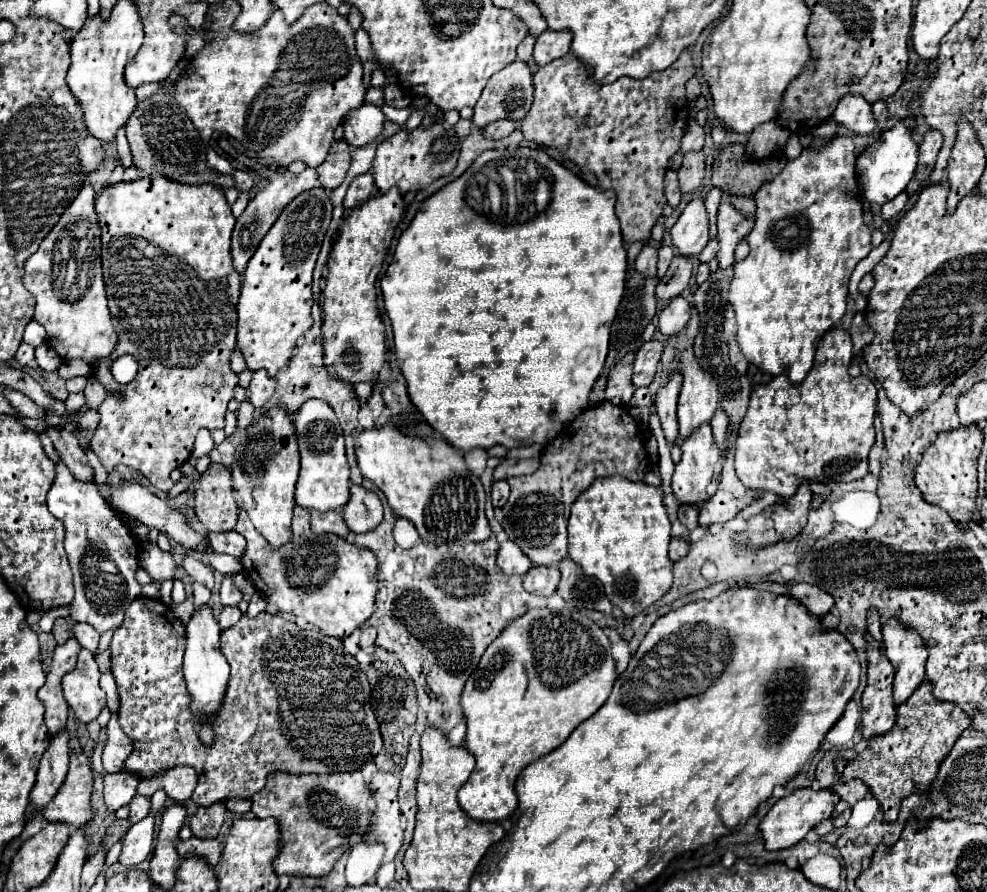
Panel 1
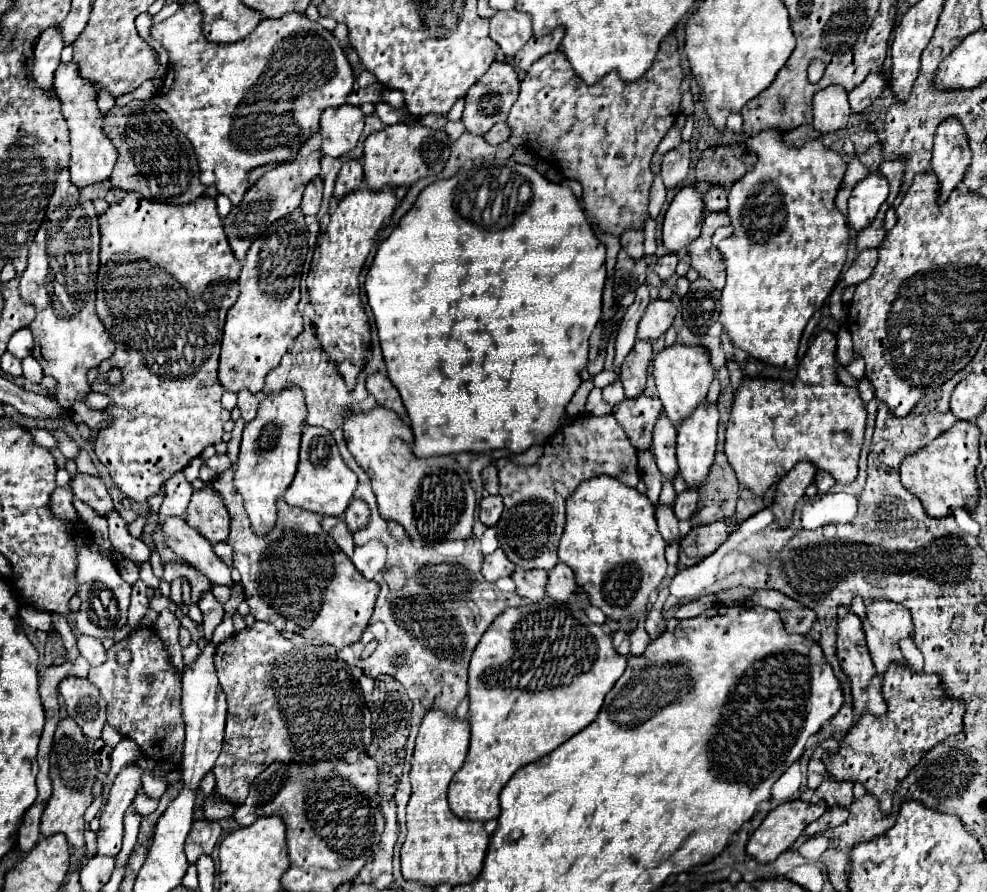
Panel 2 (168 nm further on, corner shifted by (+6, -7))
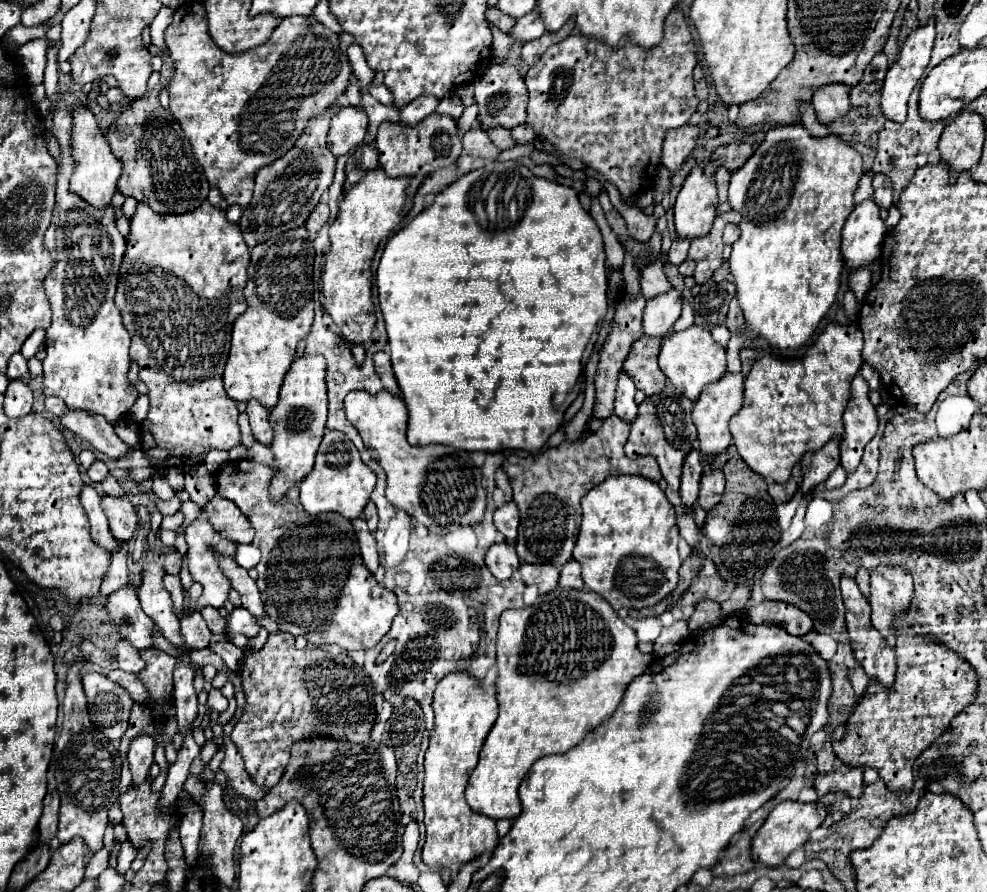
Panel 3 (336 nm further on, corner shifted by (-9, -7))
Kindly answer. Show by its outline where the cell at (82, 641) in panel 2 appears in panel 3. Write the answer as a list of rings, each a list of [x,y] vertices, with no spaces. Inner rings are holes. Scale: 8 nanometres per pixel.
[[[118,642],[116,644],[116,666],[124,672],[142,672],[144,670],[144,660],[140,658],[138,650],[132,648],[128,642]]]

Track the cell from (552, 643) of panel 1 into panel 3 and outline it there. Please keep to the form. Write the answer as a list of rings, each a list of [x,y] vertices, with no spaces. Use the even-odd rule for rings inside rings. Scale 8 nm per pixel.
[[[552,590],[522,610],[506,610],[498,630],[498,704],[500,714],[494,722],[476,770],[466,786],[468,806],[488,818],[516,818],[522,810],[518,786],[530,766],[548,754],[560,754],[578,744],[592,728],[612,716],[626,686],[640,676],[652,656],[638,650],[636,632],[612,610],[612,606],[590,590]]]

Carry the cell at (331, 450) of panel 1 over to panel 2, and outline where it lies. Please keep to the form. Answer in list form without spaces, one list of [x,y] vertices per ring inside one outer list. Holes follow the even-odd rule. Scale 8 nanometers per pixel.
[[[305,426],[303,438],[301,438],[299,468],[297,468],[295,480],[285,492],[285,502],[289,506],[299,506],[323,516],[343,516],[343,512],[347,510],[353,498],[355,488],[357,488],[357,476],[341,460],[333,434],[325,428]]]

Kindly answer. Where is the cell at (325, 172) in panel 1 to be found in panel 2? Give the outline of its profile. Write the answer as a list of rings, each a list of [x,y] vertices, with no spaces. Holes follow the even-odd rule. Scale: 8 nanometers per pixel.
[[[317,178],[313,180],[313,184],[309,184],[309,188],[305,188],[303,194],[303,202],[301,202],[301,212],[305,216],[315,216],[319,212],[321,206],[321,198],[323,198],[323,180]]]

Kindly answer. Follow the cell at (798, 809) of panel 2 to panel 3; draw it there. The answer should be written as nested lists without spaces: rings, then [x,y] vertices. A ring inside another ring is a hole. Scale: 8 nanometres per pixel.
[[[780,802],[778,806],[774,806],[774,810],[768,814],[766,822],[762,824],[762,828],[756,832],[756,836],[752,838],[752,860],[754,862],[762,862],[766,866],[780,866],[784,864],[784,860],[788,858],[788,854],[800,846],[804,846],[808,842],[808,836],[814,828],[818,828],[826,818],[826,808],[820,802],[814,804],[802,804],[802,802]]]

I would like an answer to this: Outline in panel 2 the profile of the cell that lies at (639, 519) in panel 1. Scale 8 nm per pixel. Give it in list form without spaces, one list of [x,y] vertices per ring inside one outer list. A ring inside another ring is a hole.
[[[605,474],[581,484],[567,500],[567,524],[559,544],[559,560],[575,572],[575,580],[589,594],[591,606],[601,608],[607,618],[645,620],[649,600],[659,590],[667,574],[665,540],[657,530],[655,508],[647,494],[641,494],[635,488],[625,486],[617,478]]]

